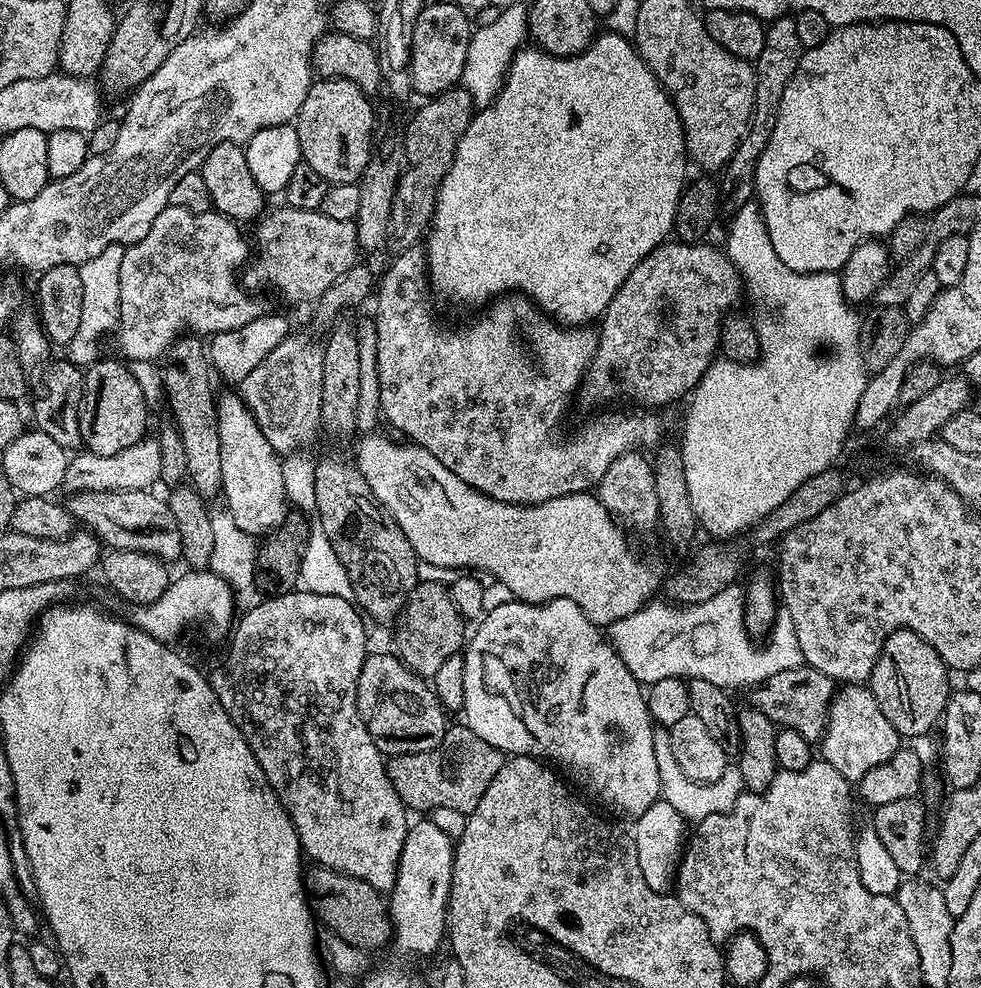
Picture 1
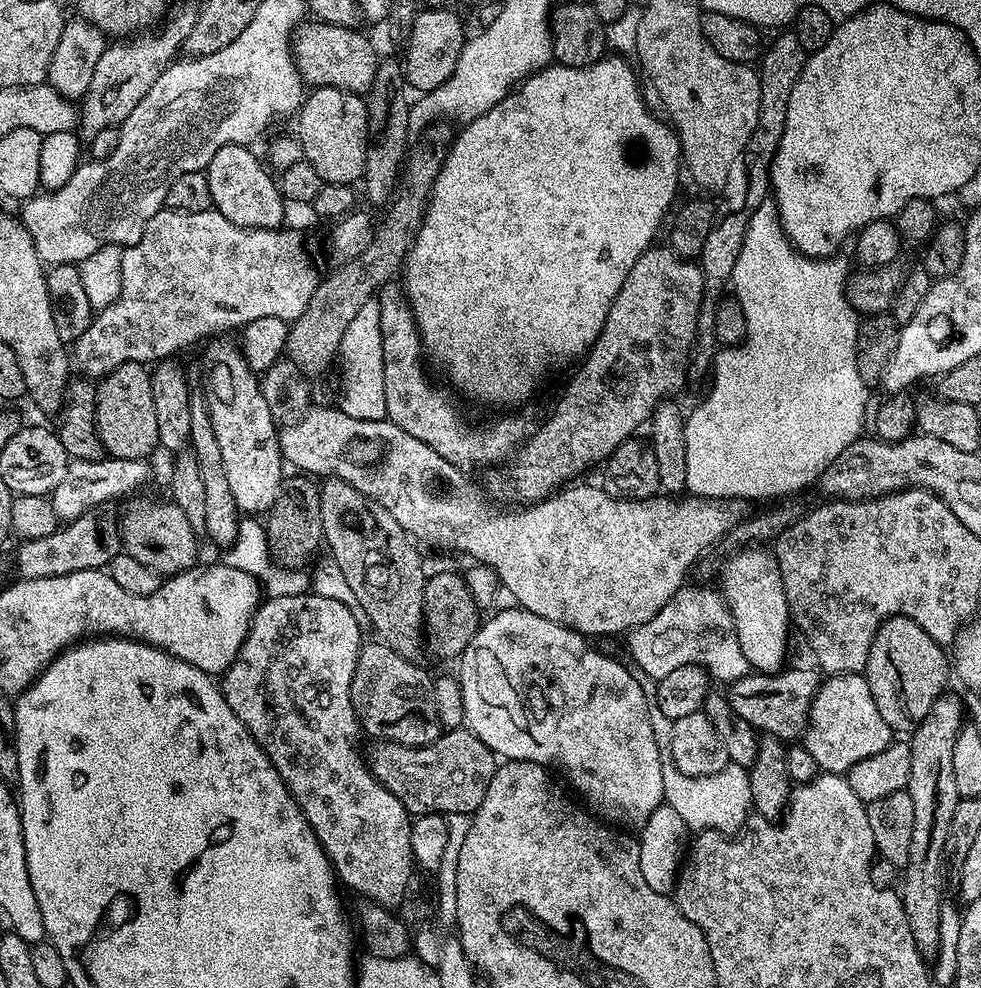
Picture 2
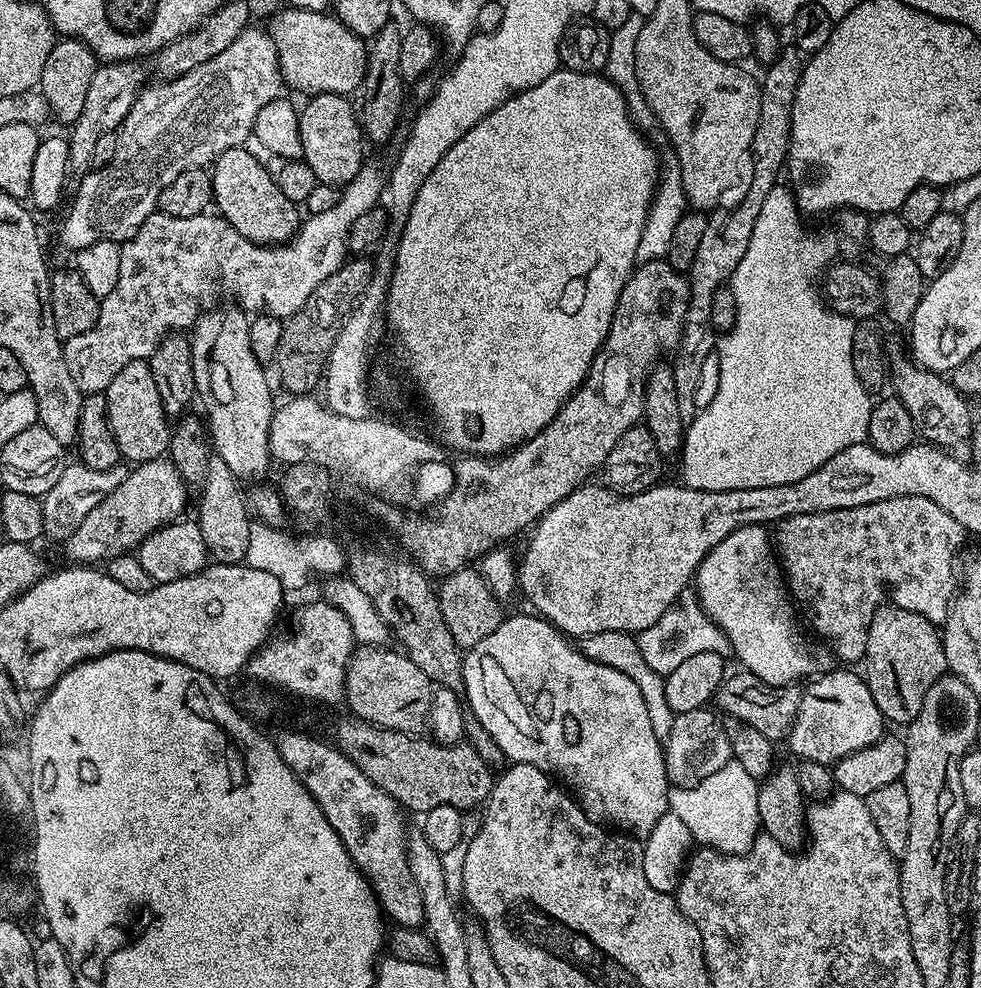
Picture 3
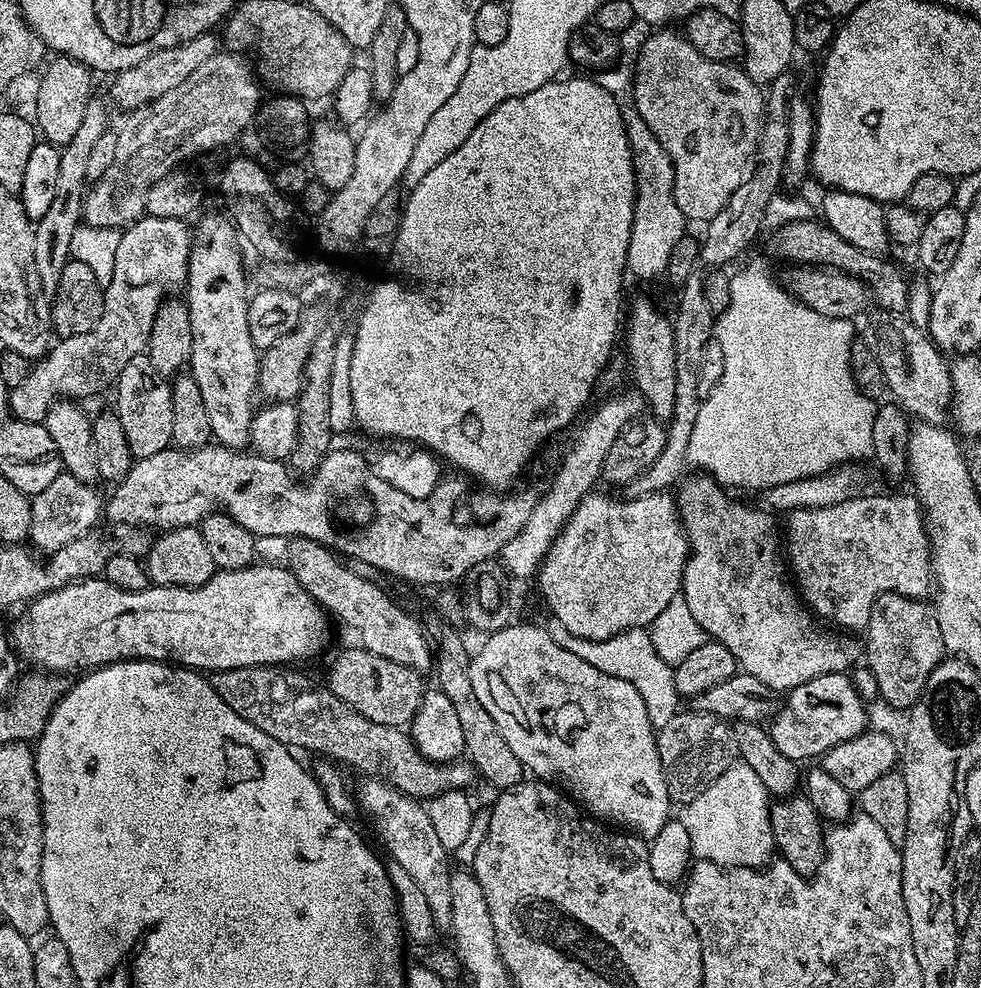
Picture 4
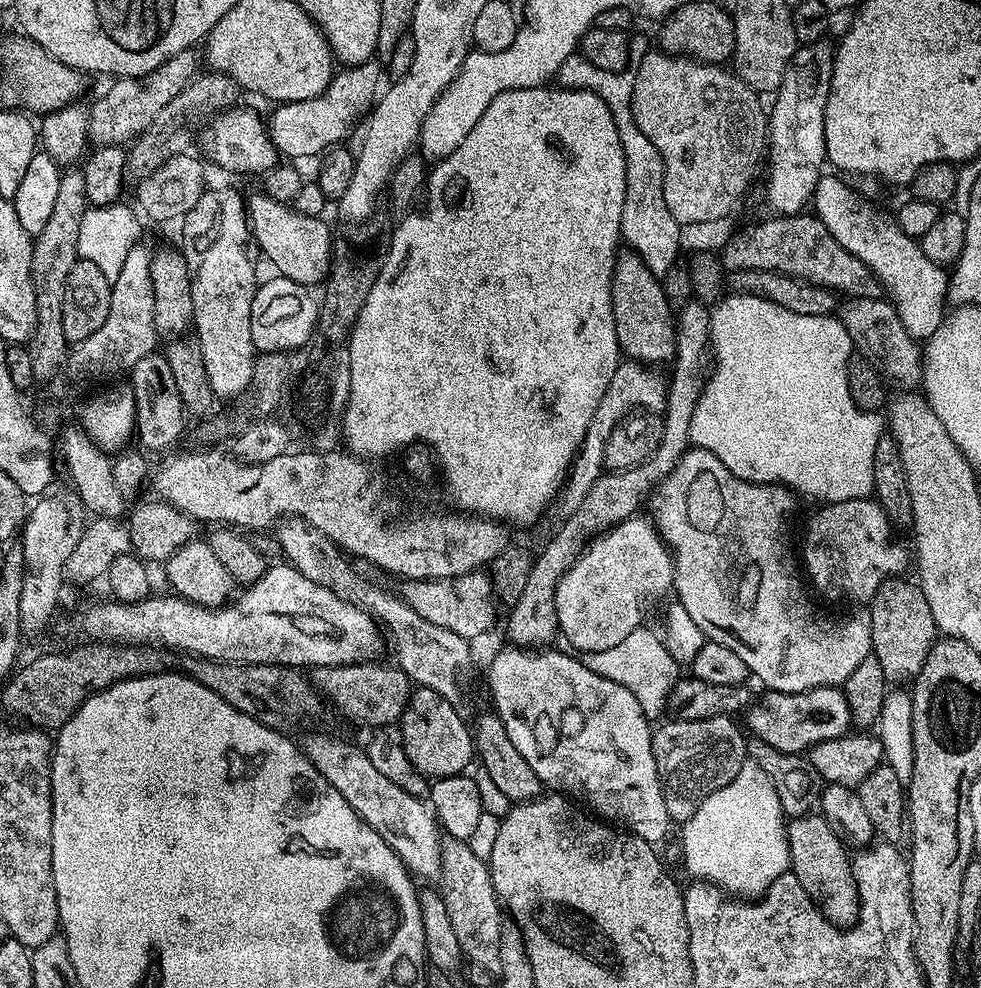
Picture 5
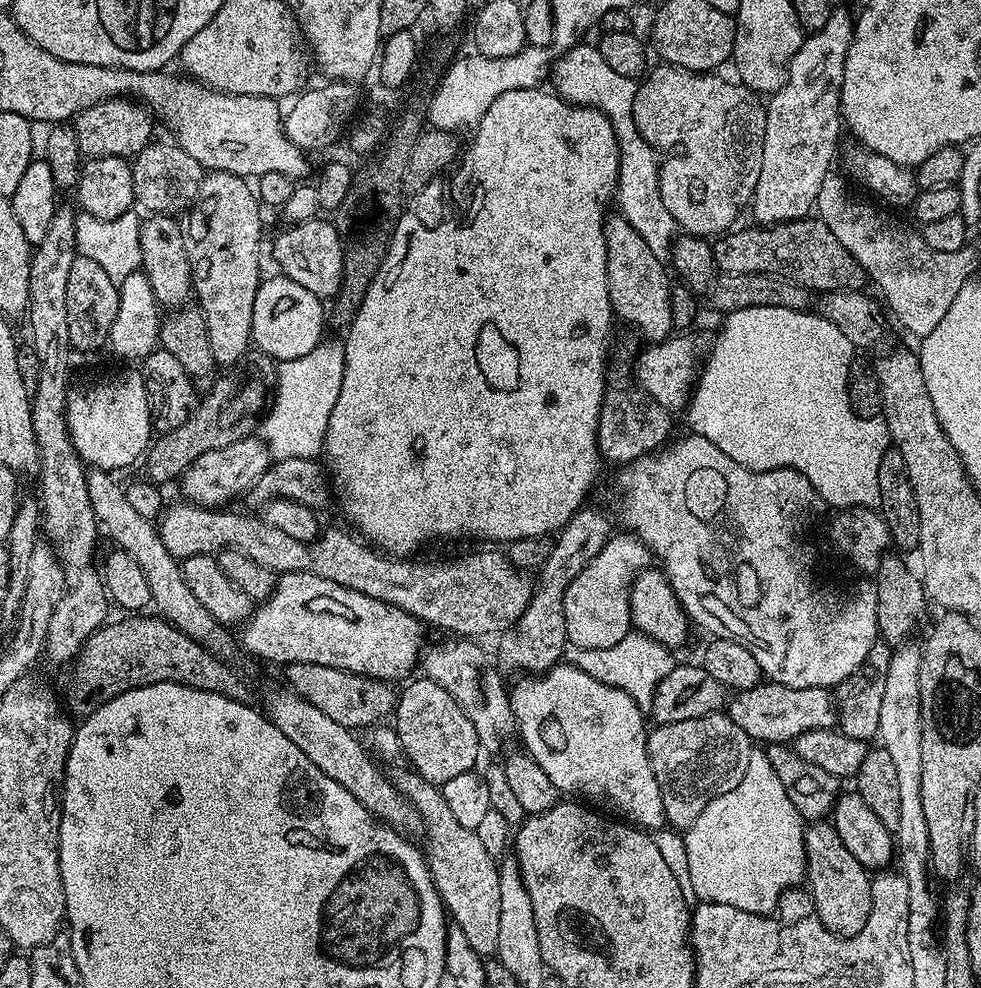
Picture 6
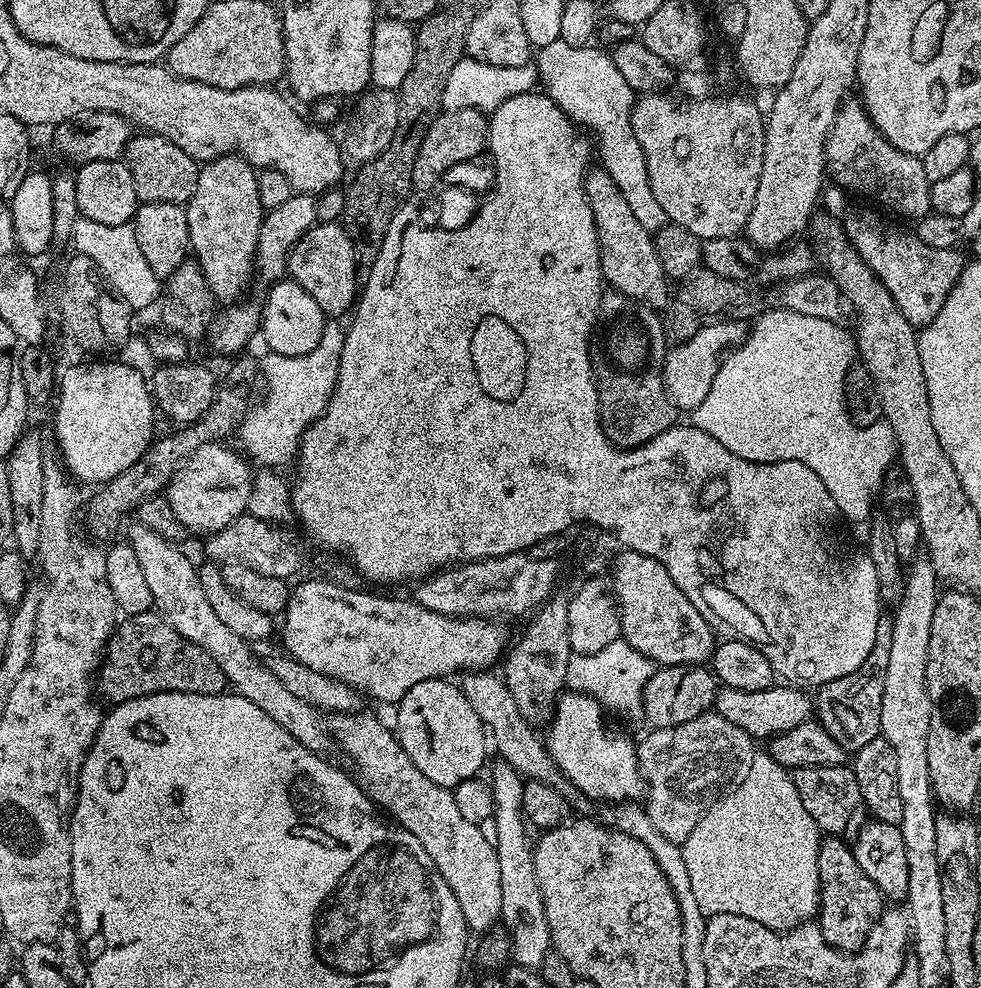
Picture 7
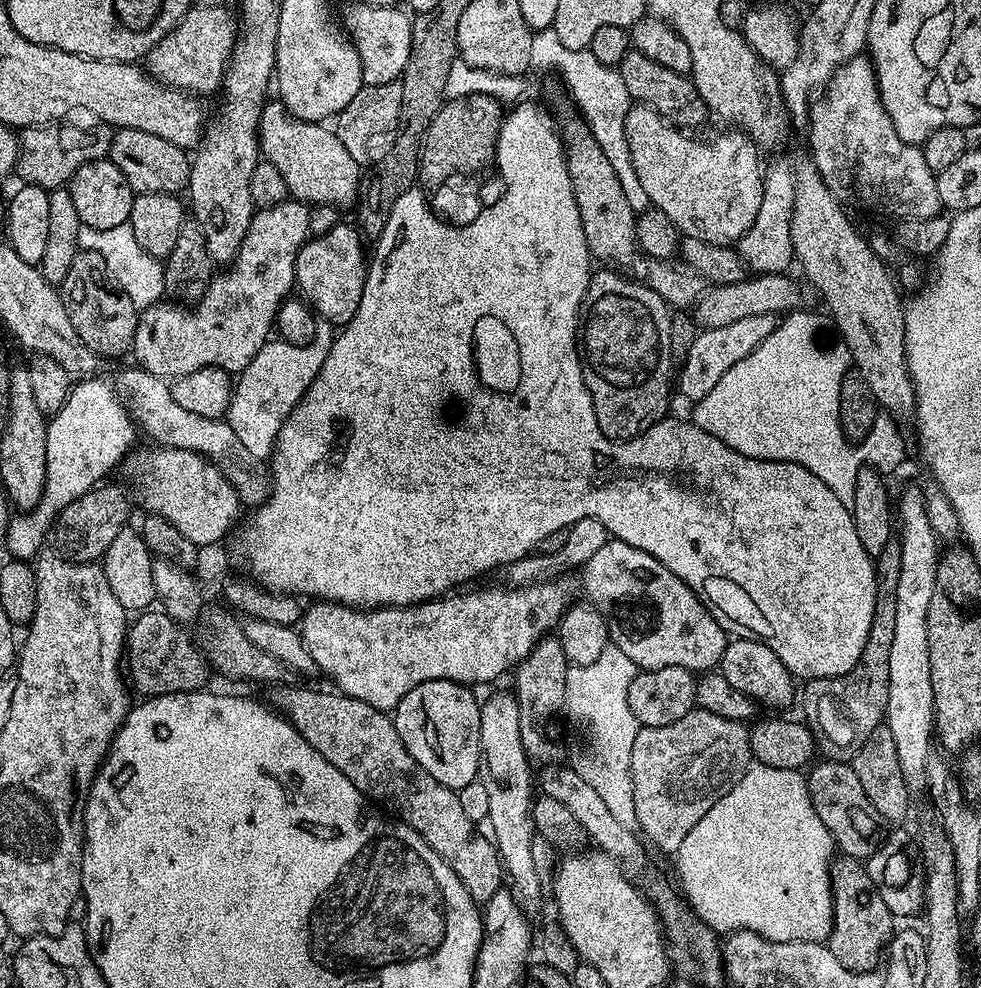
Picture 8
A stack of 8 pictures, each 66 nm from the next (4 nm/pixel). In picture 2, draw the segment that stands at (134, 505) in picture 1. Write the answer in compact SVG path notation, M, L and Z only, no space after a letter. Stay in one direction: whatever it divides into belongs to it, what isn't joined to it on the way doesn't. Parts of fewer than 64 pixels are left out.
M140 504L118 520L118 531L123 552L142 562L142 566L150 566L150 570L162 578L176 576L197 563L198 534L193 531L190 522L186 522L186 514L182 514L176 504Z

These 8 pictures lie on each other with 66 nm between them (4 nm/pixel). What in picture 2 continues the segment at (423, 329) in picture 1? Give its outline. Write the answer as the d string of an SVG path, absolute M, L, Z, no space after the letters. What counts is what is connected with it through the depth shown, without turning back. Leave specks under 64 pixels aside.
M389 282L380 289L378 299L381 308L384 359L382 379L385 382L387 419L393 420L399 428L406 430L406 434L418 438L418 442L426 442L430 450L446 458L446 462L458 469L487 470L505 463L528 439L530 427L528 428L527 422L520 416L500 416L493 422L492 428L479 428L478 425L471 424L460 413L455 400L457 397L447 387L439 388L424 369L420 330L412 316L412 308L408 305L403 287L399 283Z

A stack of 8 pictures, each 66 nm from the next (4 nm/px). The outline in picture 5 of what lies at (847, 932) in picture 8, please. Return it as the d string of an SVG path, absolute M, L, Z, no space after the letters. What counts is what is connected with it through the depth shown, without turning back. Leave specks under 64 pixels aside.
M819 814L791 817L787 821L786 831L791 875L809 896L821 896L819 907L831 924L842 929L855 924L860 914L860 895L852 876L850 852L844 841L838 834L834 834L834 830L830 830L830 826L826 826L823 816Z

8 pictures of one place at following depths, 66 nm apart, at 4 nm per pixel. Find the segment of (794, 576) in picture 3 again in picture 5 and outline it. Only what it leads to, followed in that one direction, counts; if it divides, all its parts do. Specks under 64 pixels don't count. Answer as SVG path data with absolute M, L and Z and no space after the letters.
M869 498L866 500L847 500L846 502L838 502L837 504L824 504L812 517L808 520L808 525L804 528L804 556L802 552L802 572L806 577L807 583L813 589L817 588L822 595L828 600L849 600L852 604L867 605L871 601L872 595L878 590L878 586L882 586L884 580L890 580L899 577L907 568L910 568L910 548L903 544L902 541L896 540L896 536L892 533L894 524L889 520L887 513L883 511L875 499Z

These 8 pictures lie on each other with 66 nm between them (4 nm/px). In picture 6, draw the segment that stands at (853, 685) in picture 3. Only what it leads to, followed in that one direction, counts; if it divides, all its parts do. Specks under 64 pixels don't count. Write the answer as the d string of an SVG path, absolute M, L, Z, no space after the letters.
M761 682L753 688L737 691L727 701L726 715L730 722L734 722L734 726L738 726L738 730L764 746L791 745L792 741L798 738L798 734L806 734L806 730L822 730L837 723L834 696L829 689L791 688L771 682Z

